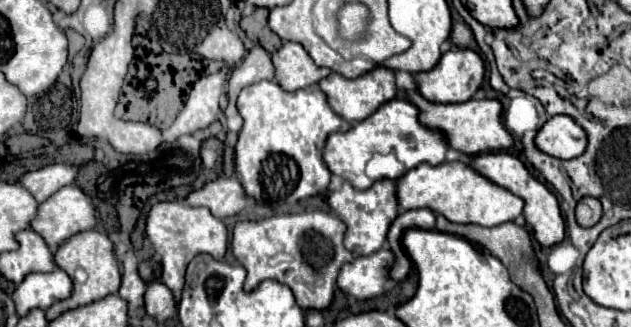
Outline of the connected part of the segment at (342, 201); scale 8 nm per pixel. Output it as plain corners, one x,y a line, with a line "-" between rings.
378,180
366,190
356,190
350,182
344,182
340,190
334,190
328,196
328,206
346,224
346,234
344,234
346,250
350,250
352,254
360,254
360,256
374,254
386,242
388,226
392,224
392,218
396,218
398,214
396,186
392,180

